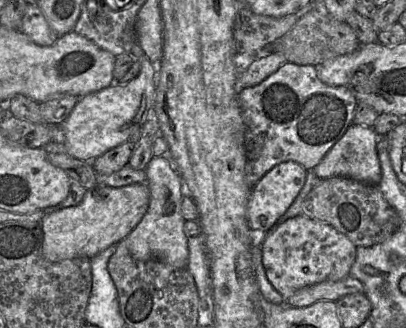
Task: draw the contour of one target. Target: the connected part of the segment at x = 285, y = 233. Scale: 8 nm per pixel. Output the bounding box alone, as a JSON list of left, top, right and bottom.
[261,215,356,300]

